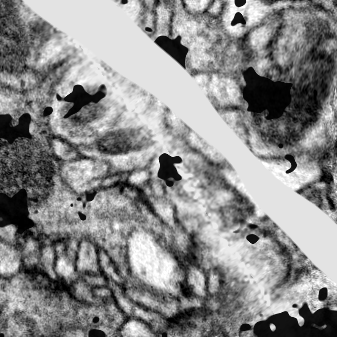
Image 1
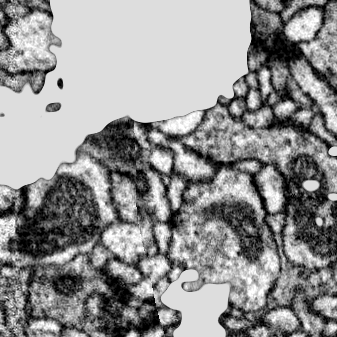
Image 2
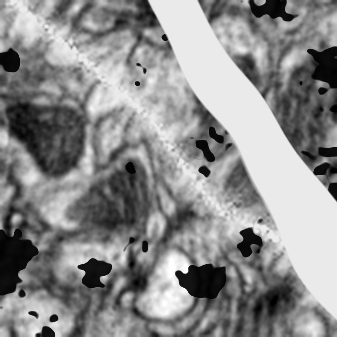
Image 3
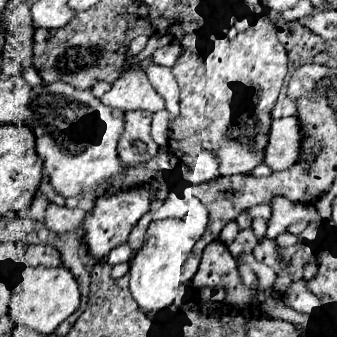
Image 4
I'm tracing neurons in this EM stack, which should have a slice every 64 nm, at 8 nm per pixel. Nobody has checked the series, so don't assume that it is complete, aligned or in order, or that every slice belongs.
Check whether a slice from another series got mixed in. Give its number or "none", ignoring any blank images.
none

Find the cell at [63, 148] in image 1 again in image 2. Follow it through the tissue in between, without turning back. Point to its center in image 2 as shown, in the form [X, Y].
[275, 222]

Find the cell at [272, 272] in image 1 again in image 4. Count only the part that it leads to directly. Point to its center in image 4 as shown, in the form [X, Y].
[109, 224]

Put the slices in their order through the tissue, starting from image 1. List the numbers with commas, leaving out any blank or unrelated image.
1, 3, 2, 4

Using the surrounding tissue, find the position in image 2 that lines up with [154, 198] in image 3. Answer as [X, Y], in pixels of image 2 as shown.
[165, 177]

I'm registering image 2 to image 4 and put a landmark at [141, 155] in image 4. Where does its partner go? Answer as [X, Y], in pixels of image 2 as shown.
[145, 208]

